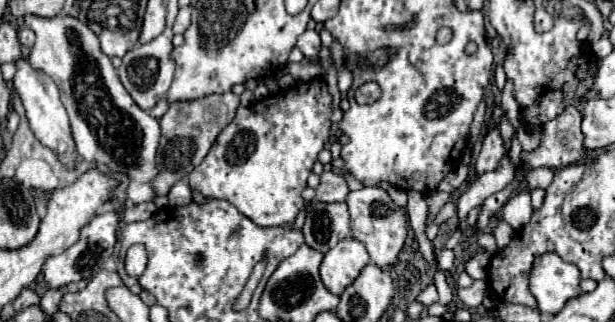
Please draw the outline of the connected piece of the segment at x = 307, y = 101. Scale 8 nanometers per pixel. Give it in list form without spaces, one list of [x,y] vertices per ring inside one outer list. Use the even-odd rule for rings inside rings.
[[[323,80],[297,82],[283,94],[269,96],[247,108],[239,108],[233,122],[217,136],[217,144],[205,160],[191,172],[189,188],[201,192],[205,198],[227,200],[241,214],[259,226],[289,226],[303,208],[301,192],[307,188],[307,178],[313,172],[317,154],[323,150],[331,128],[331,96]]]

